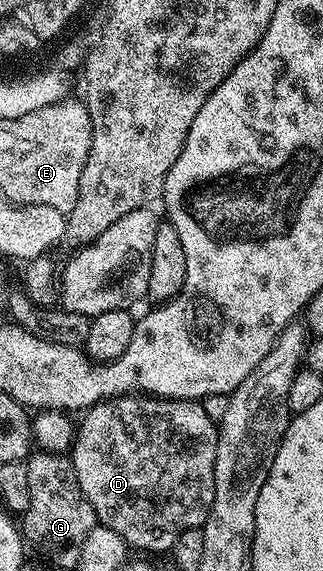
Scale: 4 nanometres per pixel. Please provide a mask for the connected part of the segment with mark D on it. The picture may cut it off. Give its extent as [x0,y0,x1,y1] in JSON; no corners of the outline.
[70,393,218,552]

